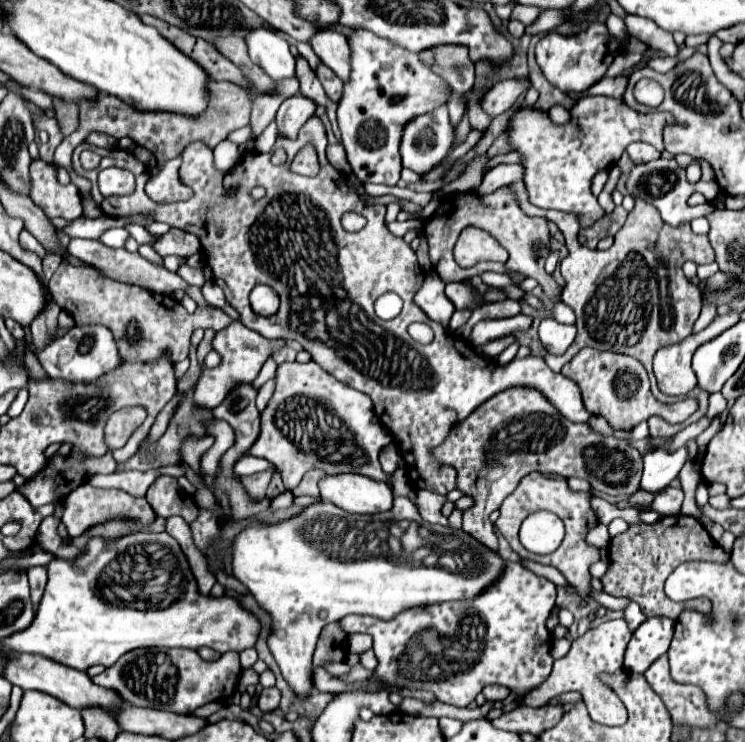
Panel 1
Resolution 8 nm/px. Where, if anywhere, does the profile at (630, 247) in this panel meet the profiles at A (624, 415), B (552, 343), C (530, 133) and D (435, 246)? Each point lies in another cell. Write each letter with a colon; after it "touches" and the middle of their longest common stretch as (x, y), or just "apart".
A: touches (632, 357)
B: touches (568, 346)
C: touches (550, 208)
D: touches (522, 208)

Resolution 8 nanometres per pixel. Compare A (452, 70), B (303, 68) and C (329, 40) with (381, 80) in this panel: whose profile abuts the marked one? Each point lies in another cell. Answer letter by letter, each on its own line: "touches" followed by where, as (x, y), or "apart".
A: touches (431, 69)
B: touches (337, 123)
C: touches (350, 61)

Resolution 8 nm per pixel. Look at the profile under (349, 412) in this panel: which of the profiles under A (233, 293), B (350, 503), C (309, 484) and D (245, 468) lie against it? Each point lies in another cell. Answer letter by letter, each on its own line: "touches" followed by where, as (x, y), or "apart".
A: touches (346, 384)
B: touches (359, 473)
C: touches (306, 472)
D: touches (260, 457)

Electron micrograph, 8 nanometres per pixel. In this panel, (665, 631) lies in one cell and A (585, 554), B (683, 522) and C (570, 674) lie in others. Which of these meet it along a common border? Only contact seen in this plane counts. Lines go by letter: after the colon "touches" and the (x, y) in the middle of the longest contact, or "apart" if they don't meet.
A: apart
B: touches (661, 615)
C: touches (625, 650)

